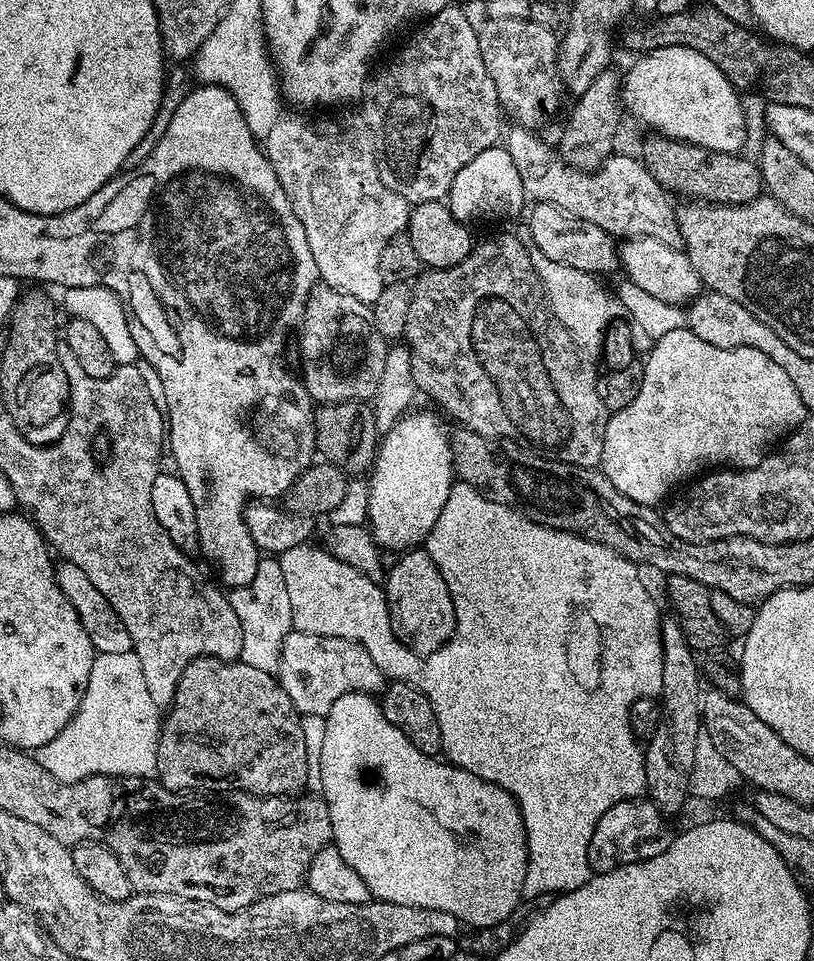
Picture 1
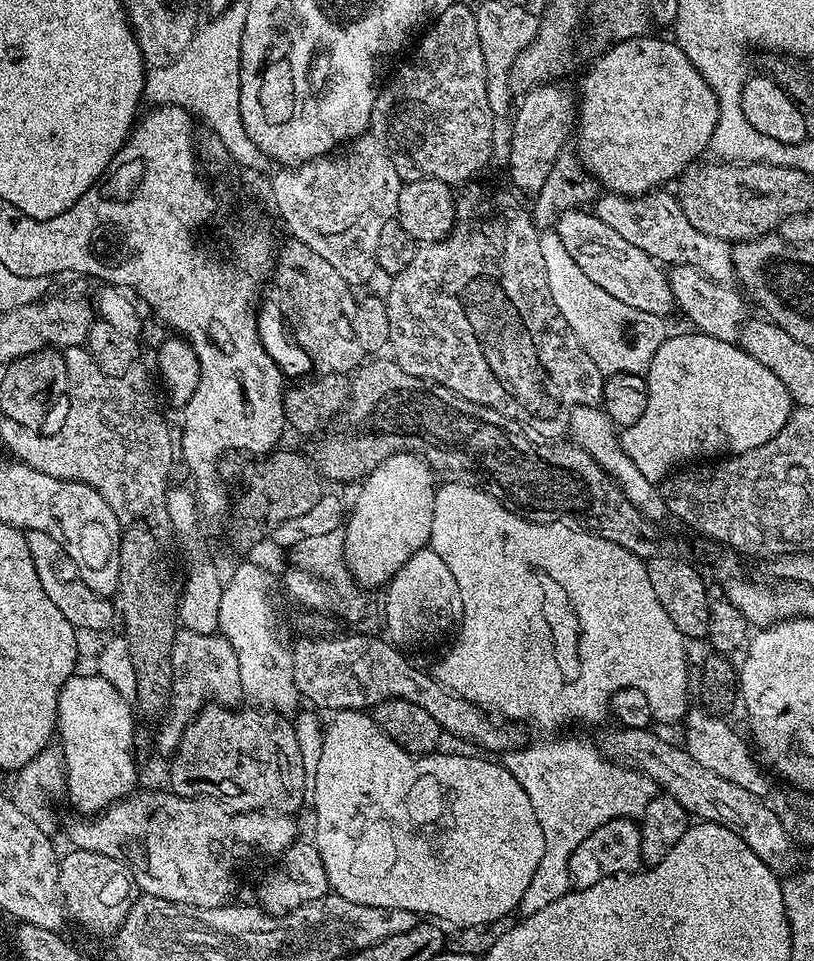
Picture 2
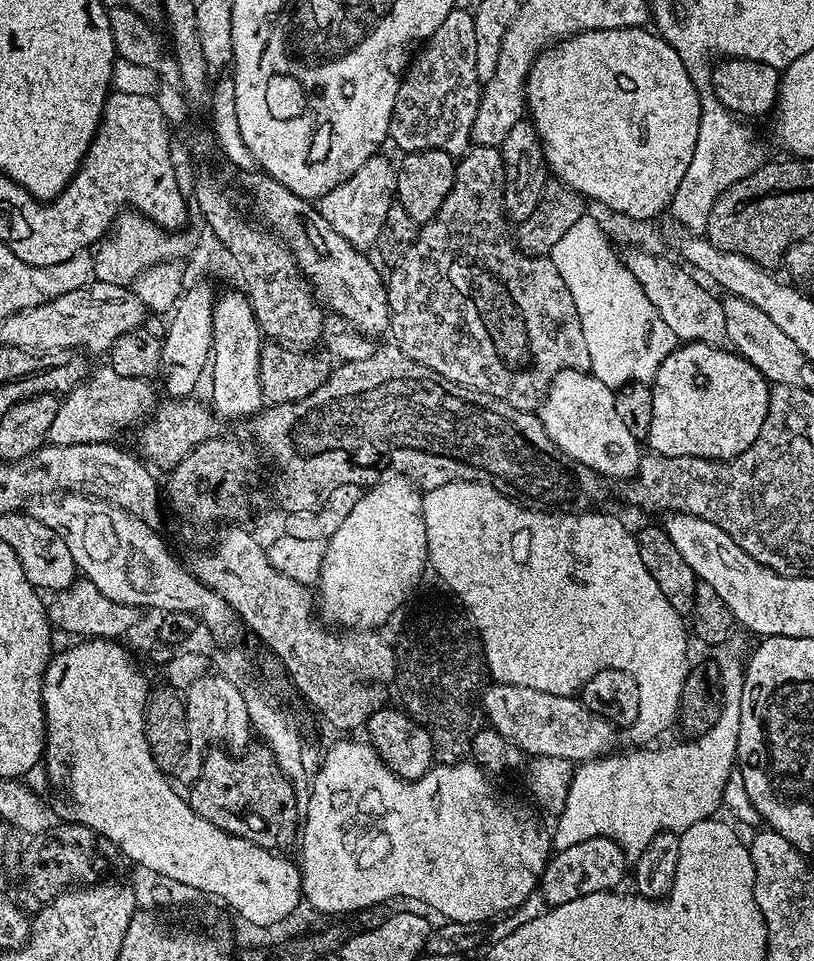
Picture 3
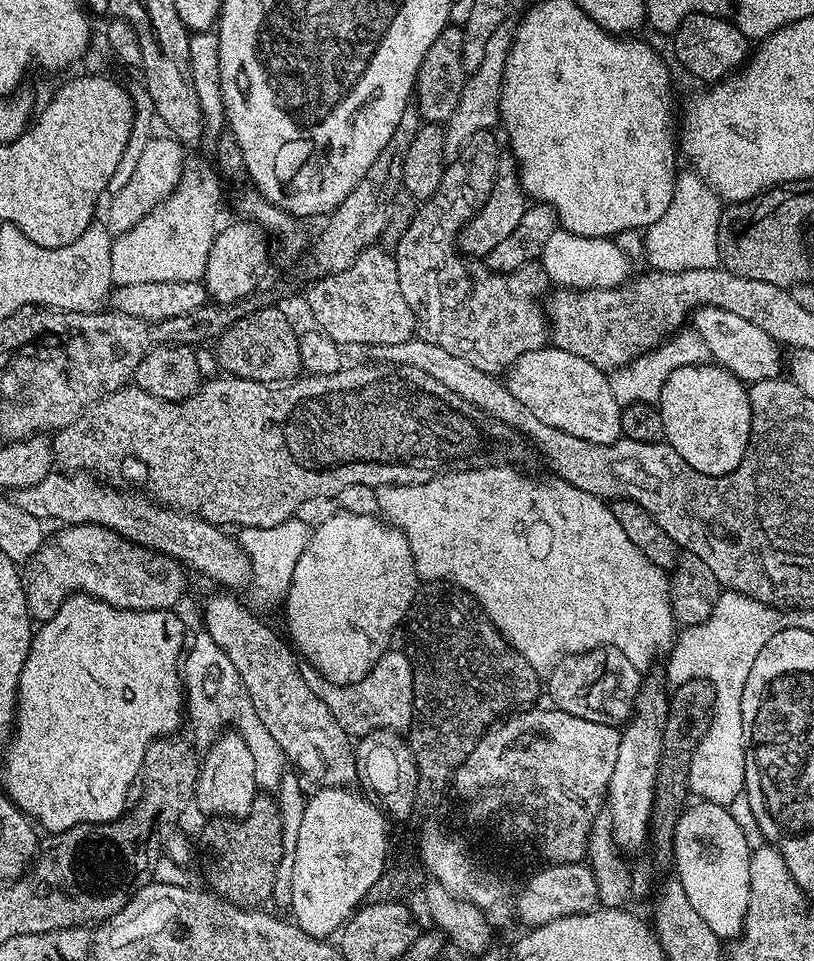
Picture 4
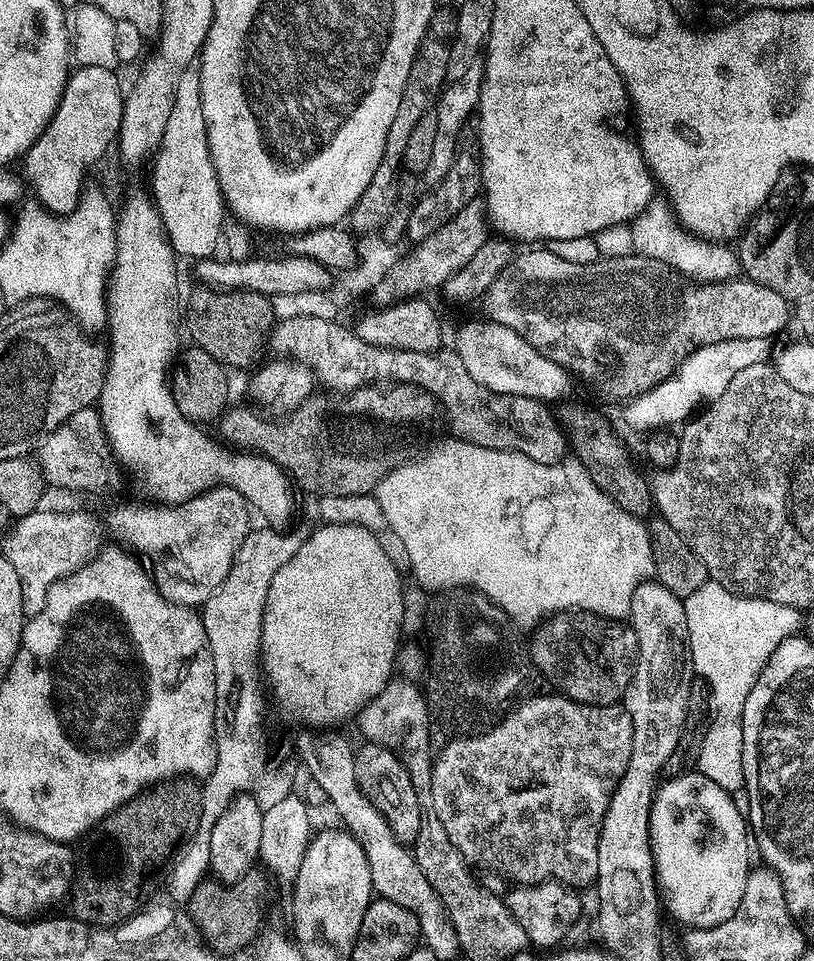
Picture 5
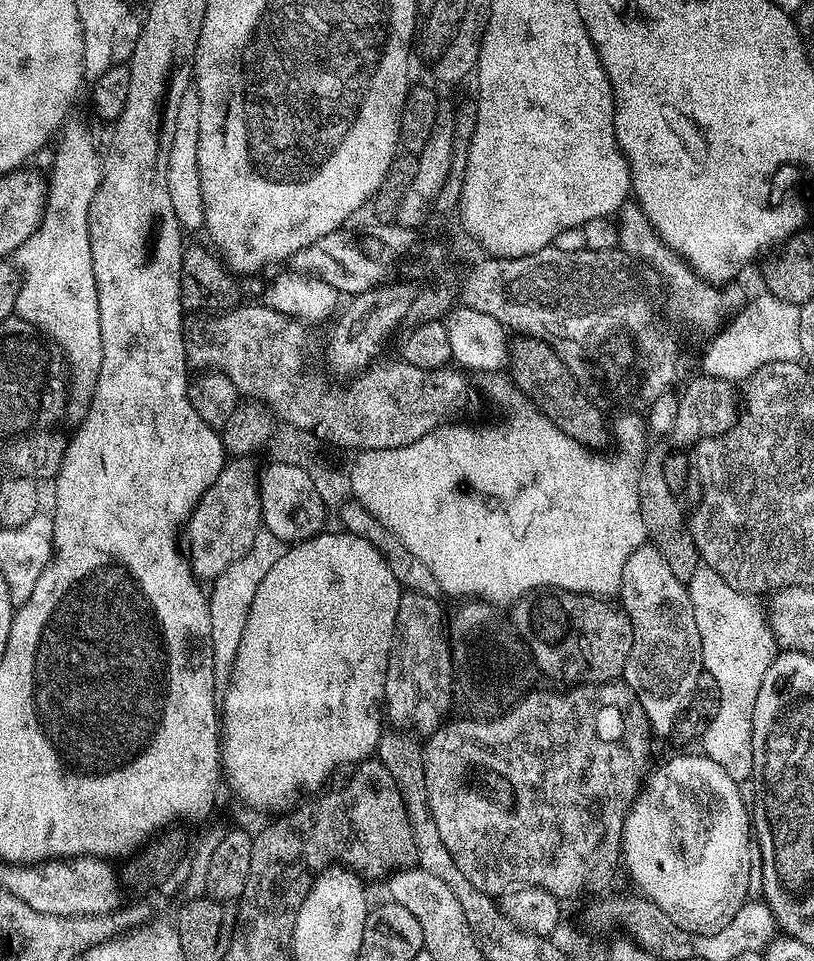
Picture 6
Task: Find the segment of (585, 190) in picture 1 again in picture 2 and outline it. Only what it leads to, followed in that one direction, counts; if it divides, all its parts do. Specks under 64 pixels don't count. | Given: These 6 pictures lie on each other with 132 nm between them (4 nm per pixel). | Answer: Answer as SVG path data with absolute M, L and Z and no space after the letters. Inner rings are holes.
M653 190L643 196L604 194L596 201L594 214L598 218L602 218L602 222L606 222L606 226L610 226L610 230L622 234L622 238L626 238L626 242L638 246L638 250L646 250L646 254L650 254L652 259L661 265L675 266L681 264L682 266L690 266L697 268L703 276L709 276L711 280L721 282L728 282L733 279L733 245L727 240L710 238L710 234L702 234L702 230L694 230L694 226L690 226L690 218L686 218L686 214L682 214L682 206L671 191Z

